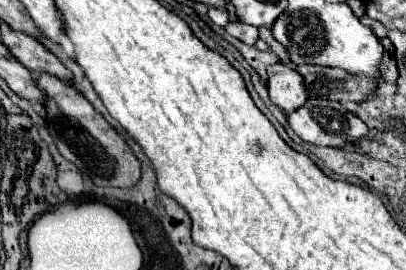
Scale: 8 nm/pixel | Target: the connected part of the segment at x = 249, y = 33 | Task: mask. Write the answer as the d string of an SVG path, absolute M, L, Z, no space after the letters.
M227 23L225 31L227 31L231 37L243 41L245 45L255 45L255 41L259 39L259 37L257 37L257 29L255 29L255 27L249 27L249 25L245 25L245 23Z

